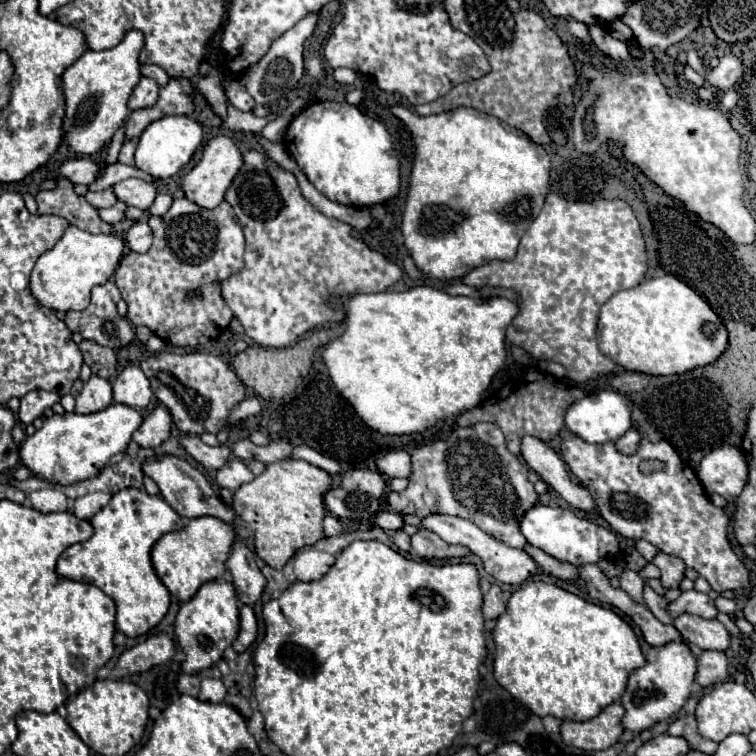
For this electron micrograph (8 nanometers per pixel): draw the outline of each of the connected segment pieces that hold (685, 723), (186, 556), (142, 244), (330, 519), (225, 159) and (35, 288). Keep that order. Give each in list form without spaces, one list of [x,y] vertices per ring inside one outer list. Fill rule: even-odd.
[[[692,714],[674,720],[674,722],[670,724],[670,728],[668,728],[668,734],[672,734],[672,736],[682,736],[682,738],[690,744],[690,748],[700,750],[700,752],[704,752],[704,754],[714,754],[716,748],[718,748],[716,742],[706,740],[706,738],[702,738],[702,736],[698,734],[698,730],[696,730],[696,718],[694,718]]]
[[[202,516],[190,520],[178,532],[160,536],[152,546],[150,558],[156,576],[168,588],[168,592],[180,602],[188,602],[200,584],[224,576],[224,560],[228,558],[228,548],[232,548],[232,528],[228,528],[228,524],[220,524],[220,520],[212,520],[212,516]]]
[[[146,220],[134,222],[134,226],[126,234],[126,242],[128,242],[130,250],[140,252],[140,254],[144,254],[152,246],[152,230],[146,224]]]
[[[326,514],[324,520],[322,520],[322,526],[324,526],[324,536],[338,536],[342,534],[342,524],[336,516],[332,514]]]
[[[214,136],[208,140],[208,144],[204,146],[204,152],[202,152],[202,158],[196,166],[192,166],[180,180],[180,188],[184,190],[184,196],[202,206],[202,208],[216,208],[222,200],[224,200],[224,192],[228,190],[228,184],[232,182],[232,178],[236,176],[236,172],[240,170],[240,164],[242,164],[242,154],[240,150],[236,148],[236,144],[228,138],[228,136]]]
[[[70,226],[62,240],[48,252],[44,252],[32,270],[30,292],[32,296],[52,310],[84,310],[90,304],[92,286],[104,284],[112,278],[124,252],[124,242],[112,234],[90,234],[76,226]]]

